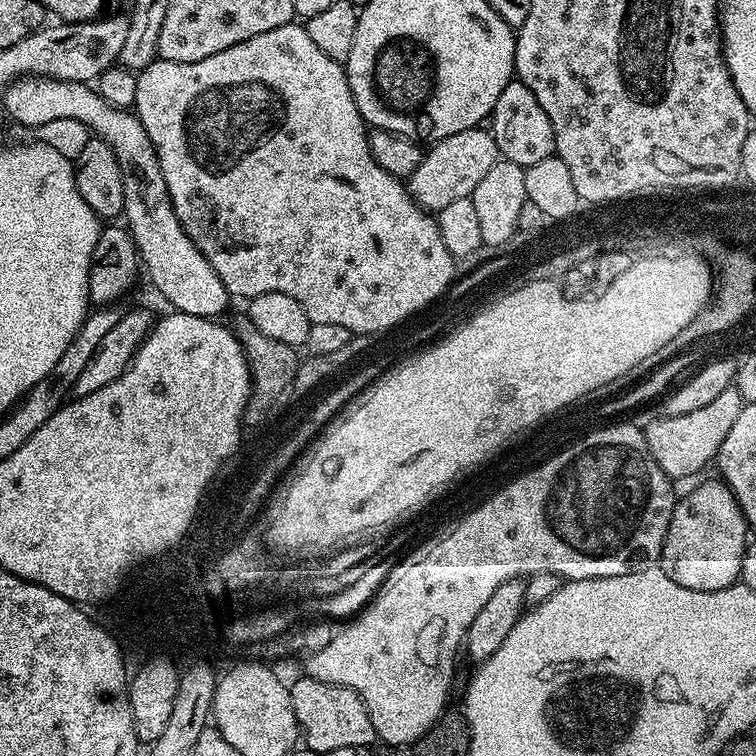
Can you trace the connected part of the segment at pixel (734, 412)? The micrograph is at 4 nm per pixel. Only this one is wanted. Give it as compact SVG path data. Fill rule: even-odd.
M733 386L722 390L722 394L718 394L714 402L702 406L702 410L677 416L661 415L661 420L643 429L648 455L654 458L654 462L658 462L660 469L673 482L702 471L707 464L709 467L713 463L722 442L726 442L726 434L730 434L730 426L738 422L738 414L742 414L744 406L744 400Z

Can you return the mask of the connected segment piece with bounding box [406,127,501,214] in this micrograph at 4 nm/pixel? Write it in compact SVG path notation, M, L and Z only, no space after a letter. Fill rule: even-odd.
M483 127L462 130L462 134L450 134L444 140L435 141L429 148L432 149L424 152L422 162L418 162L418 170L414 170L406 183L416 203L432 214L439 214L457 198L471 196L474 186L482 182L490 166L494 166L501 159L491 131Z

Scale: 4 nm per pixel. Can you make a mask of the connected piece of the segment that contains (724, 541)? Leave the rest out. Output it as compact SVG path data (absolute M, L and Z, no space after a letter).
M715 482L716 484L700 484L693 490L689 496L681 495L676 501L676 508L670 518L670 526L666 530L664 545L660 551L658 561L659 567L678 586L686 586L690 590L722 590L730 588L740 580L740 571L742 570L742 558L744 549L750 543L750 529L734 494L729 490L726 484Z

